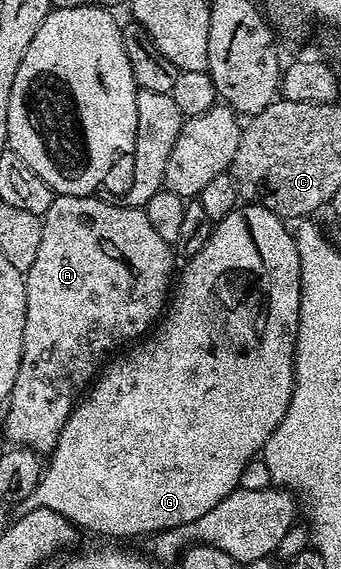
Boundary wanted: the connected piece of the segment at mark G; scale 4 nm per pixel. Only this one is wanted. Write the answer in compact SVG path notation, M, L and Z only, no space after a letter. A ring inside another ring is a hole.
M254 201L236 206L235 210L212 226L209 241L205 241L201 253L182 264L183 272L181 267L173 294L154 330L134 345L128 346L122 353L116 354L98 372L86 394L76 402L70 417L61 429L58 441L55 442L54 451L50 452L49 462L44 466L43 474L39 476L39 484L31 494L30 502L34 506L53 509L53 513L62 513L76 528L83 530L84 527L95 535L108 535L111 538L108 540L111 541L127 541L123 539L131 539L134 535L150 537L156 531L173 529L177 525L197 521L197 517L209 513L209 509L213 509L217 501L225 501L225 497L229 497L229 493L239 487L239 478L246 463L262 452L265 441L269 441L273 429L281 425L285 409L289 409L295 384L295 342L299 324L299 258L295 236L289 227L287 231L287 227L288 224L280 219L277 213Z

